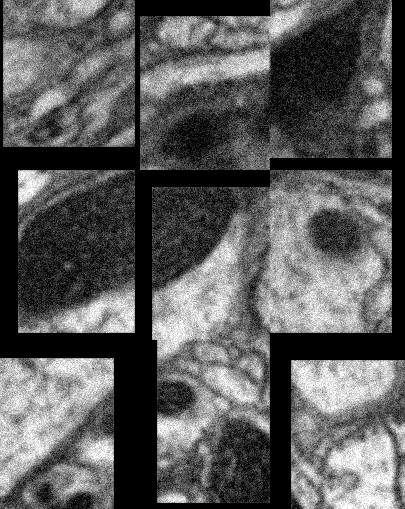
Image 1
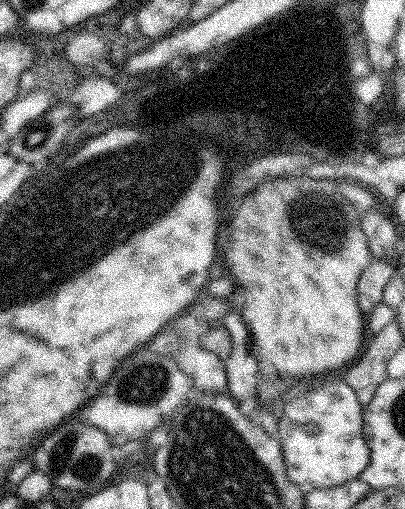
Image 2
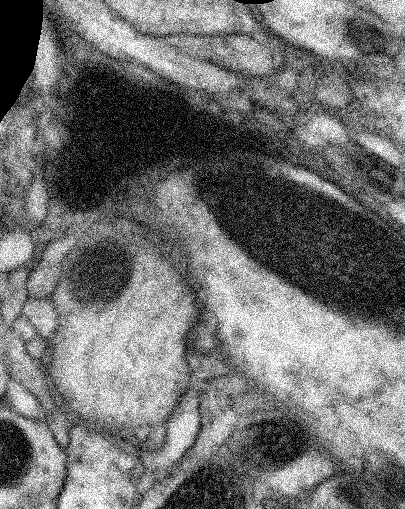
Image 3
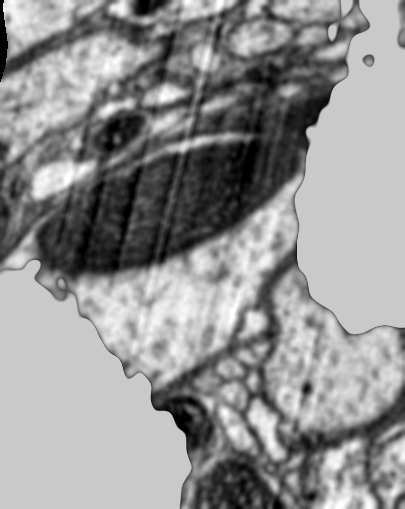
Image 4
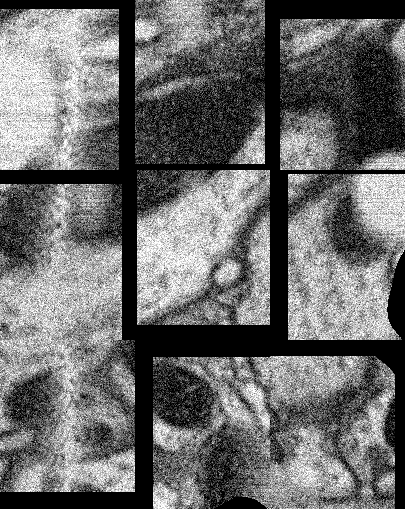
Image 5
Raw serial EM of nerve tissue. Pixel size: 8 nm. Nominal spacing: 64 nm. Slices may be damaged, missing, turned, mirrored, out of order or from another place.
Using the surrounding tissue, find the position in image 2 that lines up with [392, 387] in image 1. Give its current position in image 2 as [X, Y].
[347, 345]

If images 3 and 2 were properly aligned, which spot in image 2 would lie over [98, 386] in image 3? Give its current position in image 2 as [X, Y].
[327, 347]

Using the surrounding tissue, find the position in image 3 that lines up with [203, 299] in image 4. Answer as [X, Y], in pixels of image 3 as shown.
[256, 321]

